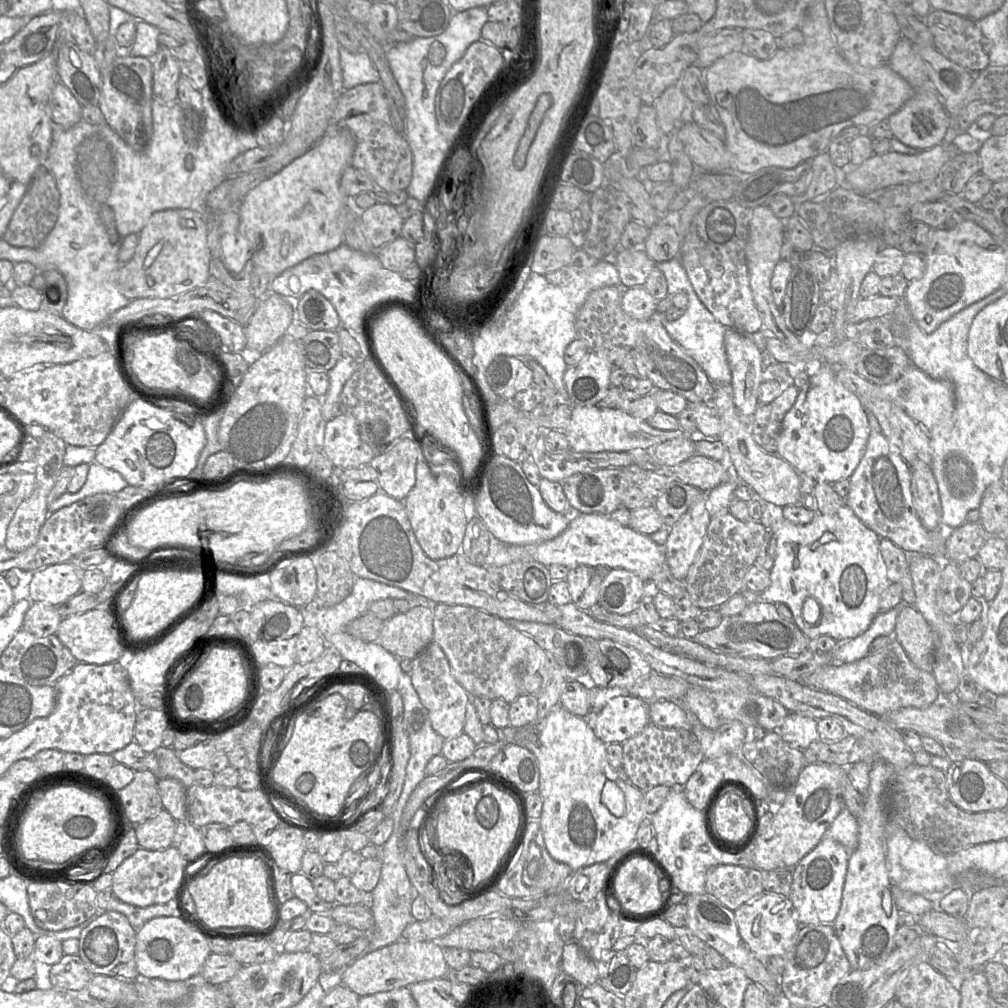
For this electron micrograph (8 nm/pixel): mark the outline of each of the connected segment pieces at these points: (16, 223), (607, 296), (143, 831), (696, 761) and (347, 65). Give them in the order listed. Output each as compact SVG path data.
M40 165L19 205L15 209L2 239L15 247L38 247L53 229L59 212L60 195L51 169Z
M620 281L620 285L598 288L589 293L576 316L578 338L585 341L589 350L610 349L615 346L639 350L648 359L648 379L653 382L655 390L672 391L683 396L689 404L700 402L712 404L716 386L698 363L669 336L664 326L658 320L637 320L624 312L621 300L625 289L627 288L624 288Z
M164 808L135 826L138 844L147 850L164 850L173 844L176 820Z
M651 723L625 741L622 750L622 768L642 792L660 785L682 788L704 760L701 744L690 729L661 728Z
M340 46L340 65L343 89L379 82L379 74L371 58L365 52L351 53Z

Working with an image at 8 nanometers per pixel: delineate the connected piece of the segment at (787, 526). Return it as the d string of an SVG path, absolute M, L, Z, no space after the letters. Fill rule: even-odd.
M769 503L768 508L771 515L768 530L775 535L777 544L774 565L770 570L770 585L761 593L762 601L785 604L792 613L794 623L810 642L827 635L839 644L864 633L879 614L882 594L891 584L880 553L881 538L864 525L846 504L834 514L817 513L811 522L804 525L787 521L782 514L783 507ZM807 598L815 599L821 607L821 617L815 625L808 624L802 617L802 606Z

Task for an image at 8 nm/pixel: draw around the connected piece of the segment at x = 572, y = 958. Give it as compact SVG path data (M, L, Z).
M568 942L563 947L561 971L572 976L585 987L598 983L597 962L589 958L576 942Z

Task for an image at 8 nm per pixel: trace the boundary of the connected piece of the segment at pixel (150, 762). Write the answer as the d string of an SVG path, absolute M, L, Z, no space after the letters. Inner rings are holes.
M160 747L147 752L145 768L150 770L158 779L174 778L186 788L195 783L195 770L183 763L172 747Z

